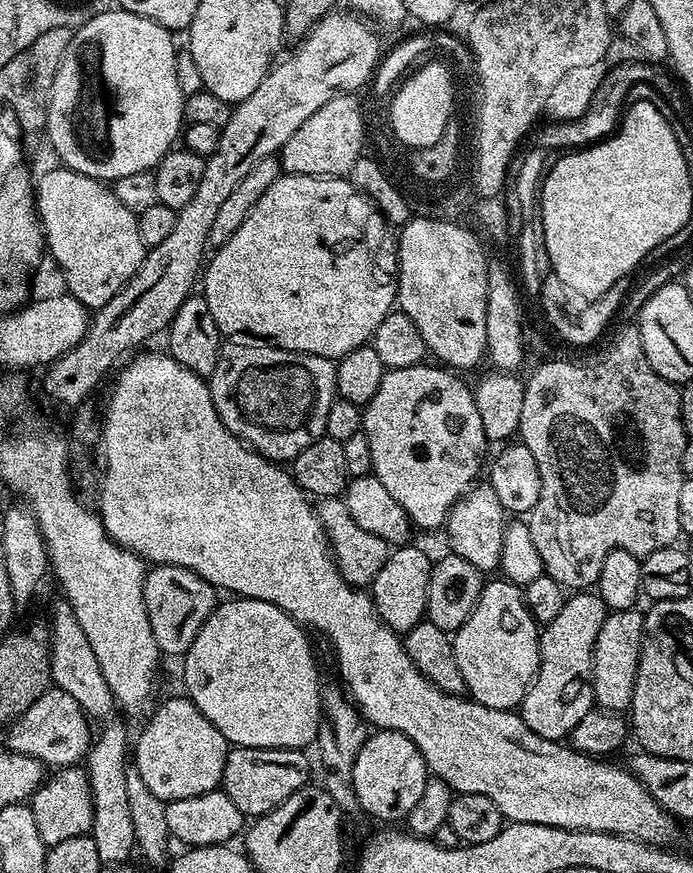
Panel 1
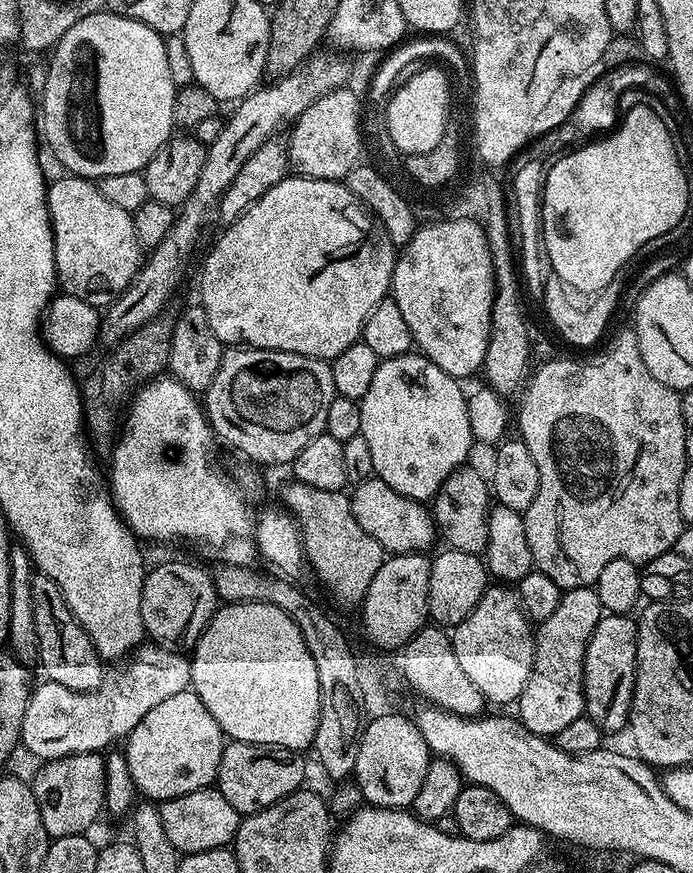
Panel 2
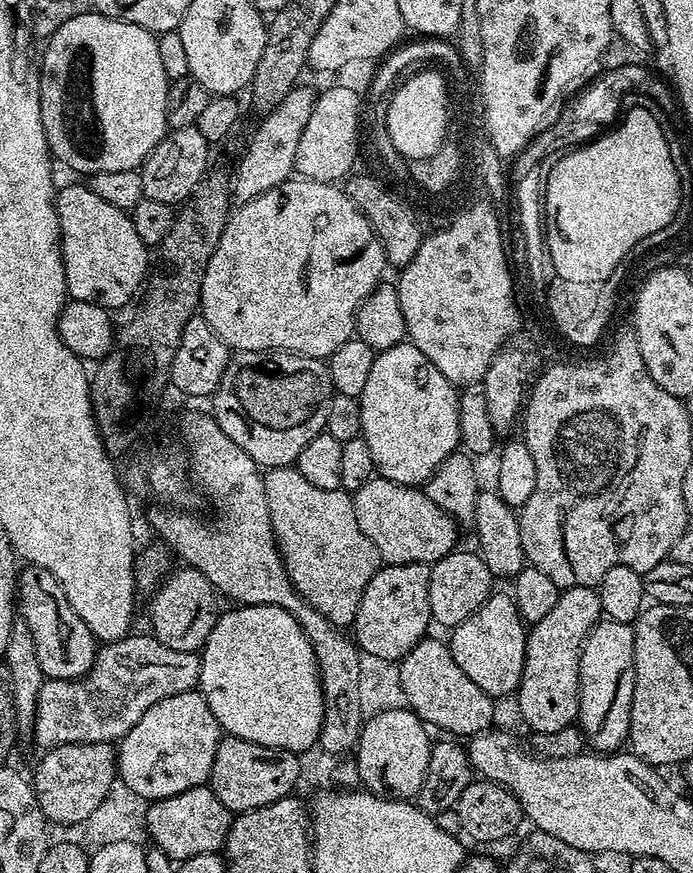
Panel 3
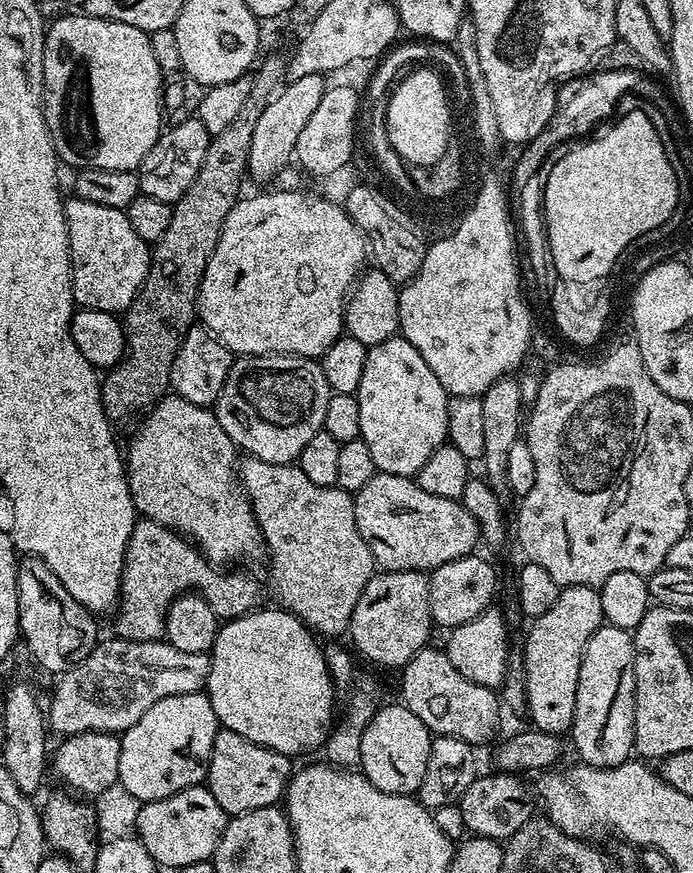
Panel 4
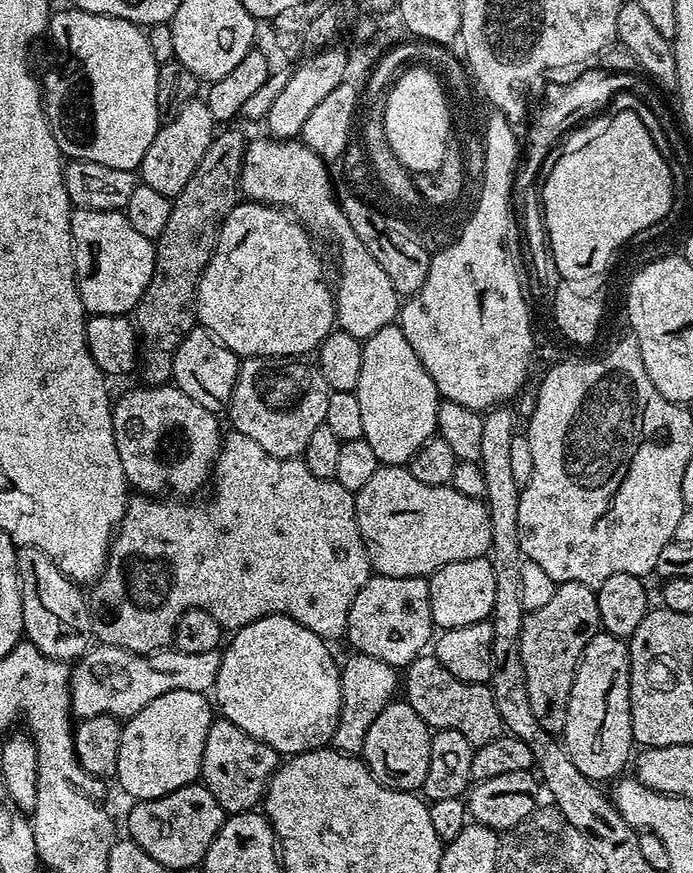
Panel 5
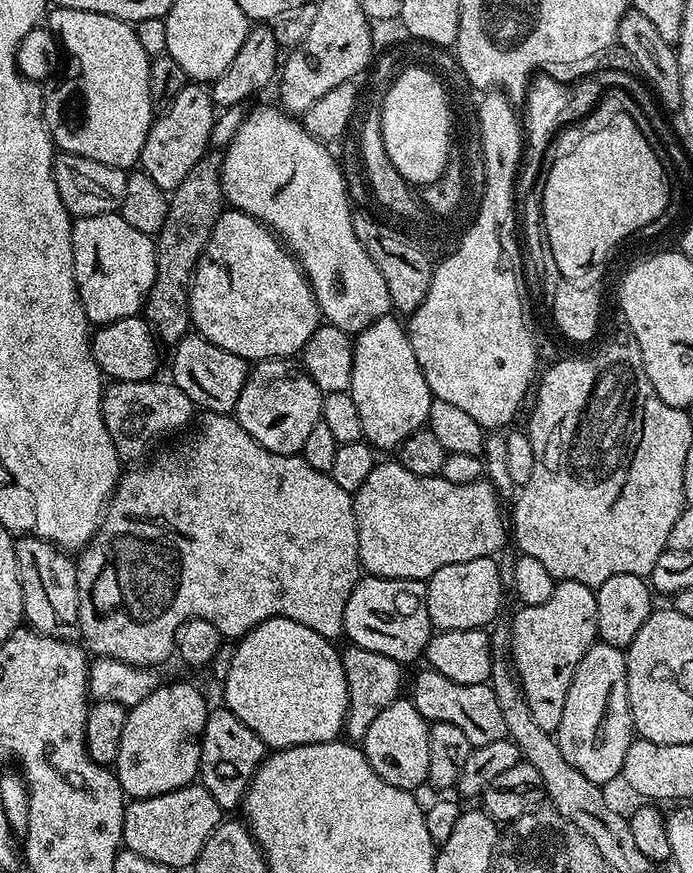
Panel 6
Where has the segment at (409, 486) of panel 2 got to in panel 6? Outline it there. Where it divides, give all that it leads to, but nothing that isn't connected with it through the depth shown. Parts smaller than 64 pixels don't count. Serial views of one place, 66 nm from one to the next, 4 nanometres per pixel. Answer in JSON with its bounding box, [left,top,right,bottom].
[350,314,434,450]

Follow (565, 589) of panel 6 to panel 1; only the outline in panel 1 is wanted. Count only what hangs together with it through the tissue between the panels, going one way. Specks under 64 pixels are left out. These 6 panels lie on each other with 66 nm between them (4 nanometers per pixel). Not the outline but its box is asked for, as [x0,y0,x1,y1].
[518,590,610,741]

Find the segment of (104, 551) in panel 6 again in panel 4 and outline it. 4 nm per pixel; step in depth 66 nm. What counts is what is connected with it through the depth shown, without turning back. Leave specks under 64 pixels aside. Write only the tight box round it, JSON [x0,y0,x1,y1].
[114,458,378,640]

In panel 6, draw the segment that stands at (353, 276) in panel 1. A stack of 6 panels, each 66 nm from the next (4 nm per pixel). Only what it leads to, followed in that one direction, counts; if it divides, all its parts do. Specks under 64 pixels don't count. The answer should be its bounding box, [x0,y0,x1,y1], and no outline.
[189,210,322,362]

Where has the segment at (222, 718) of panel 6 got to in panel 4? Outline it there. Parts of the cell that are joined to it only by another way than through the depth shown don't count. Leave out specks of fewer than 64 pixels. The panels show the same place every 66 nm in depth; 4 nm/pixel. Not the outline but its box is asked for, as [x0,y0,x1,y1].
[206,727,294,817]

